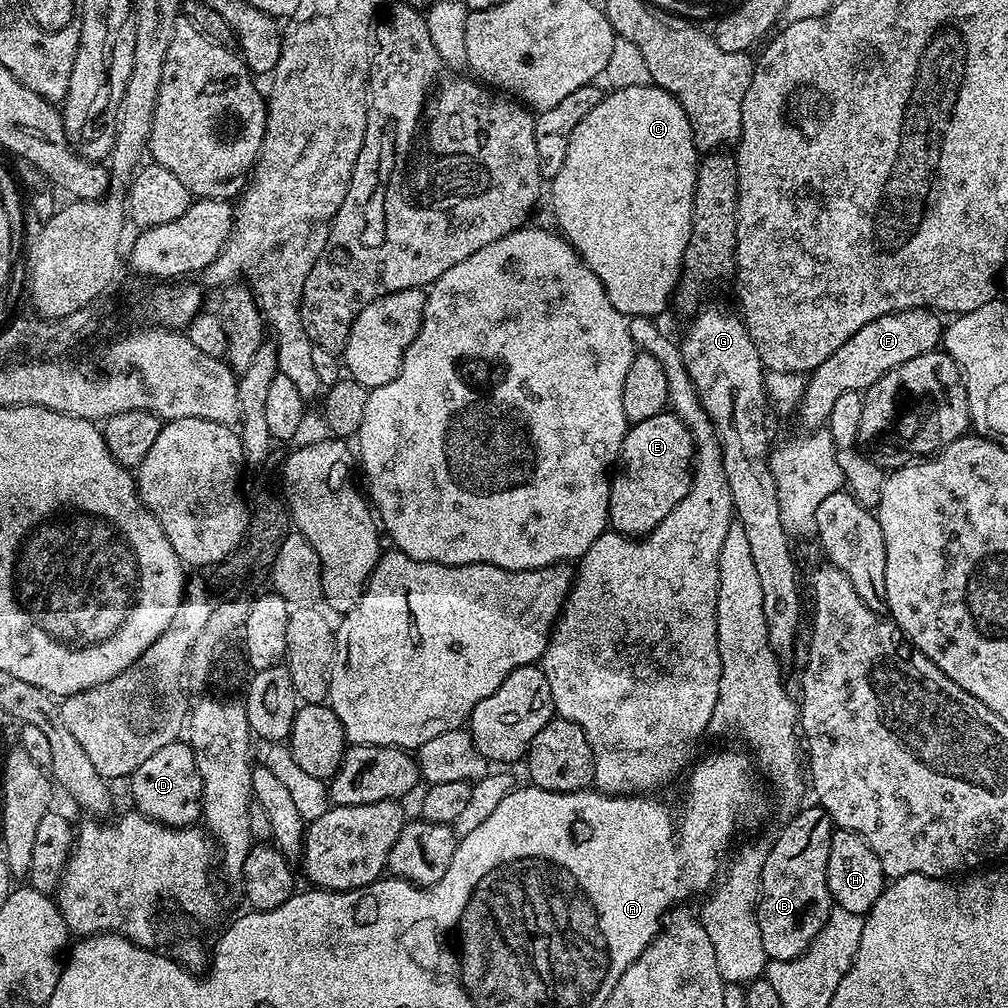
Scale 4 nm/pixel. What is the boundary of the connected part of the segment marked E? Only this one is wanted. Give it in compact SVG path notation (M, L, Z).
M670 410L654 414L654 418L646 418L646 422L638 422L629 427L620 447L618 463L610 476L608 485L608 523L617 532L629 538L643 538L654 531L658 522L686 498L686 490L692 485L692 457L694 445L690 430Z

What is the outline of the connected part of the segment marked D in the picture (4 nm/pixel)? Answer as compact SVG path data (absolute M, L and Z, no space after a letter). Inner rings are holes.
M175 742L154 752L131 774L132 800L135 811L148 816L167 828L186 828L201 819L202 774L194 762L191 746Z

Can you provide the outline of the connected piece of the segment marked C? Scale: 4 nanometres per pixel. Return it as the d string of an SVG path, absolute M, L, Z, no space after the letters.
M650 83L646 86L626 86L601 95L598 106L578 122L574 134L570 134L570 146L566 150L566 162L562 162L562 170L550 181L552 188L552 212L556 215L555 227L559 229L565 240L576 249L581 260L588 265L602 282L614 310L623 316L659 317L659 312L673 299L680 283L680 270L684 266L686 242L690 242L690 222L692 221L692 203L694 202L694 186L696 185L696 165L698 149L694 142L694 134L690 130L690 118L686 118L686 110L666 90Z

